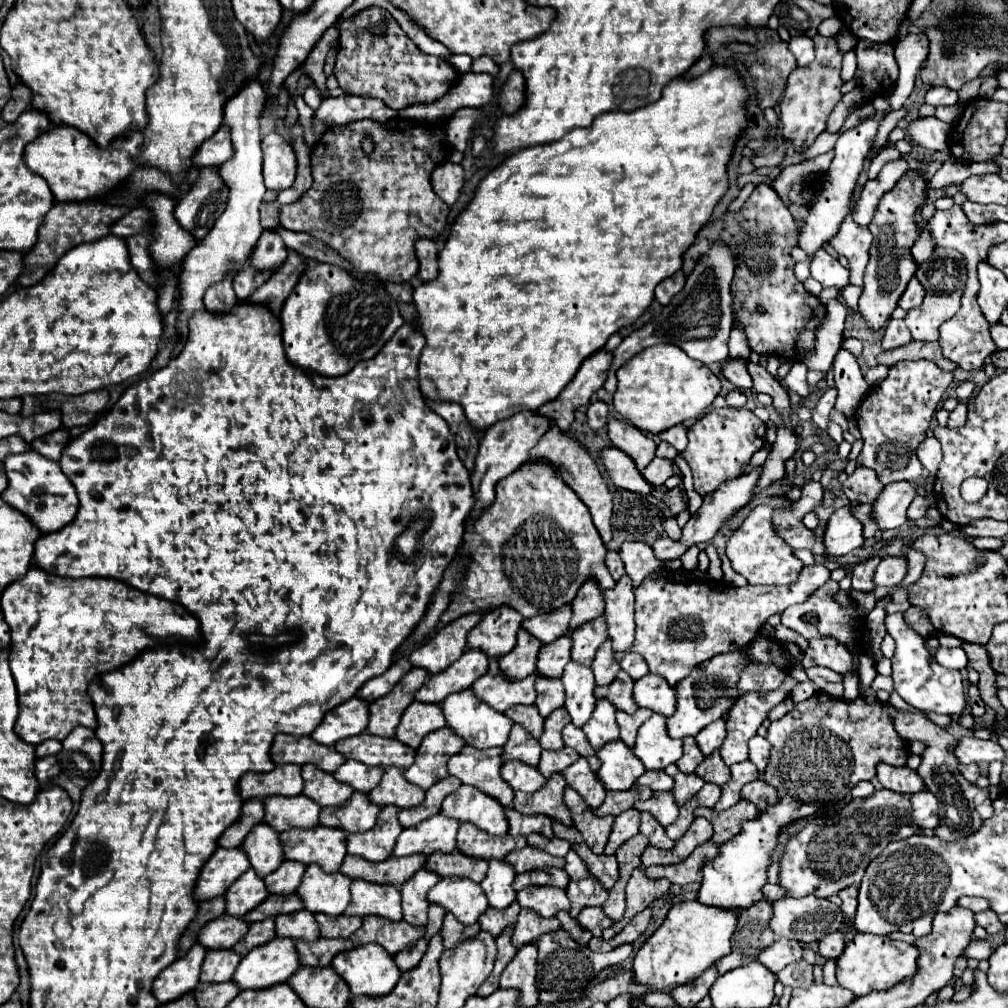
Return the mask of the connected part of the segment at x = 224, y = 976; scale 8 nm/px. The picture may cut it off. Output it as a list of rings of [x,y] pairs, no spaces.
[[[208,951],[202,963],[200,981],[202,983],[224,983],[232,979],[232,971],[236,971],[240,957],[232,951]]]

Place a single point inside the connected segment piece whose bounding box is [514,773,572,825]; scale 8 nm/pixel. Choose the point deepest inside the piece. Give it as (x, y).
(548, 801)

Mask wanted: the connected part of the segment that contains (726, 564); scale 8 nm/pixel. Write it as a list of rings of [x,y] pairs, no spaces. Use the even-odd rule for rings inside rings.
[[[722,555],[722,571],[723,571],[723,579],[731,586],[733,587],[742,587],[744,585],[747,585],[748,582],[744,577],[742,577],[740,574],[736,573],[732,567],[730,561],[728,561],[728,557],[726,555]]]

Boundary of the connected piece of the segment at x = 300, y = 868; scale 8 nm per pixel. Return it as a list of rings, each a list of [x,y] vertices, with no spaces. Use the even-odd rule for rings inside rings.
[[[284,861],[274,873],[270,873],[264,883],[270,895],[292,895],[296,887],[300,885],[300,879],[304,875],[304,865],[296,861]],[[274,887],[292,887],[292,889],[274,889]]]

